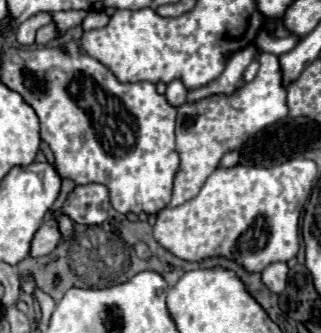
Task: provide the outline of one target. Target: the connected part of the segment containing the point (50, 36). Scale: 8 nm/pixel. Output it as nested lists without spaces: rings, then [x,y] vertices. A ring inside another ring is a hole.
[[[52,22],[52,24],[48,24],[48,26],[44,26],[44,28],[40,28],[38,30],[38,34],[36,34],[36,44],[38,46],[46,46],[50,40],[54,40],[54,38],[58,38],[58,30],[56,30],[56,24]]]

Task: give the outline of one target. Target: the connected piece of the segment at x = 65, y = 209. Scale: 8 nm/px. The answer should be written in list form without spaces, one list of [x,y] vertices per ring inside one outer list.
[[[86,184],[76,186],[62,206],[62,214],[66,214],[74,224],[102,224],[108,218],[108,188],[102,184]]]

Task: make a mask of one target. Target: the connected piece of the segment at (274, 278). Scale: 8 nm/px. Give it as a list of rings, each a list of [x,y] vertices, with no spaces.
[[[274,262],[262,272],[262,280],[272,292],[282,292],[286,288],[286,276],[288,276],[286,262]]]

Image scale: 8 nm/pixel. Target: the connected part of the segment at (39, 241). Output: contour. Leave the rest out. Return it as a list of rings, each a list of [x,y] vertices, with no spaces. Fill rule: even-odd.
[[[54,218],[46,220],[40,230],[36,232],[34,240],[32,240],[32,252],[30,256],[46,256],[50,252],[56,250],[56,246],[60,244],[62,240],[62,234],[60,234],[60,228],[58,228],[58,222]]]

